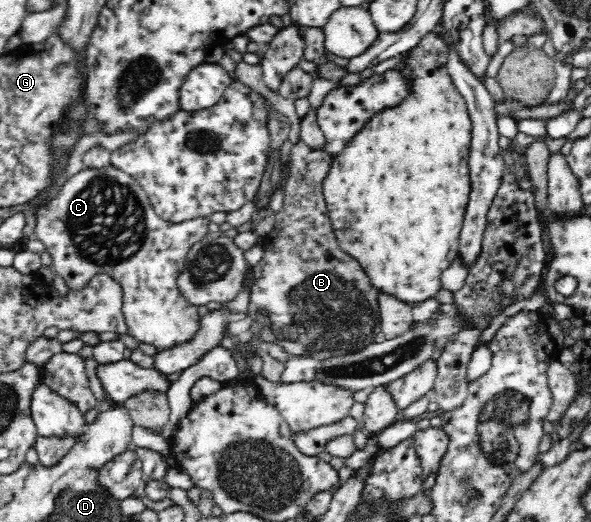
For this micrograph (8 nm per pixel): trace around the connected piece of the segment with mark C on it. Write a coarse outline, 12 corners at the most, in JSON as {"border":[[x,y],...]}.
{"border":[[110,162],[72,175],[34,238],[72,293],[99,276],[127,334],[196,331],[179,280],[204,217],[162,220]]}

